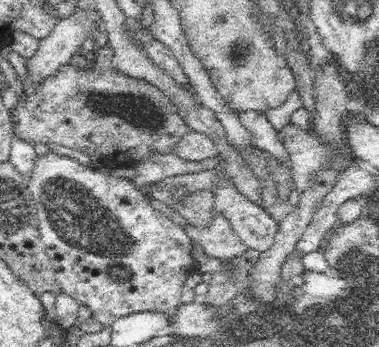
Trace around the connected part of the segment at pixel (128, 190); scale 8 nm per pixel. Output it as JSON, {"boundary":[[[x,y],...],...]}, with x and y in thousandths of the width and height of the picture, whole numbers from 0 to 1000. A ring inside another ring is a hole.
{"boundary":[[[121,441],[98,452],[82,507],[71,539],[82,548],[82,565],[92,576],[103,677],[119,703],[121,732],[135,749],[135,764],[145,772],[150,818],[156,818],[161,839],[198,859],[208,870],[208,879],[230,879],[243,896],[245,919],[277,942],[293,939],[309,916],[367,899],[412,896],[414,902],[456,902],[475,876],[478,839],[488,821],[488,810],[493,810],[501,793],[517,784],[509,746],[504,744],[504,689],[472,643],[464,646],[414,602],[406,602],[393,588],[396,565],[380,562],[377,553],[364,548],[364,539],[351,533],[351,522],[272,501],[248,481],[240,481],[240,476],[219,478],[195,455],[179,450]]]}

